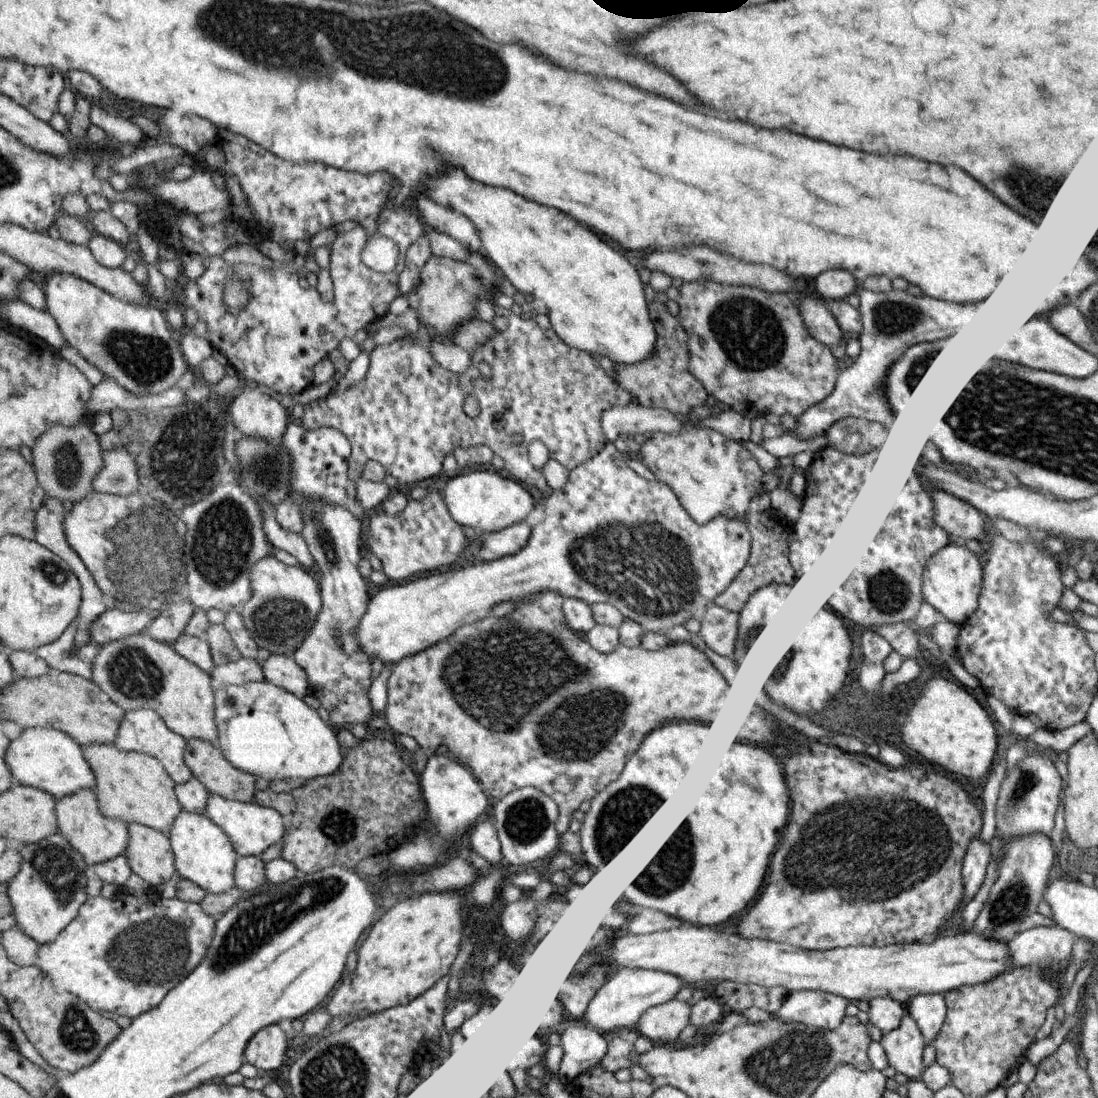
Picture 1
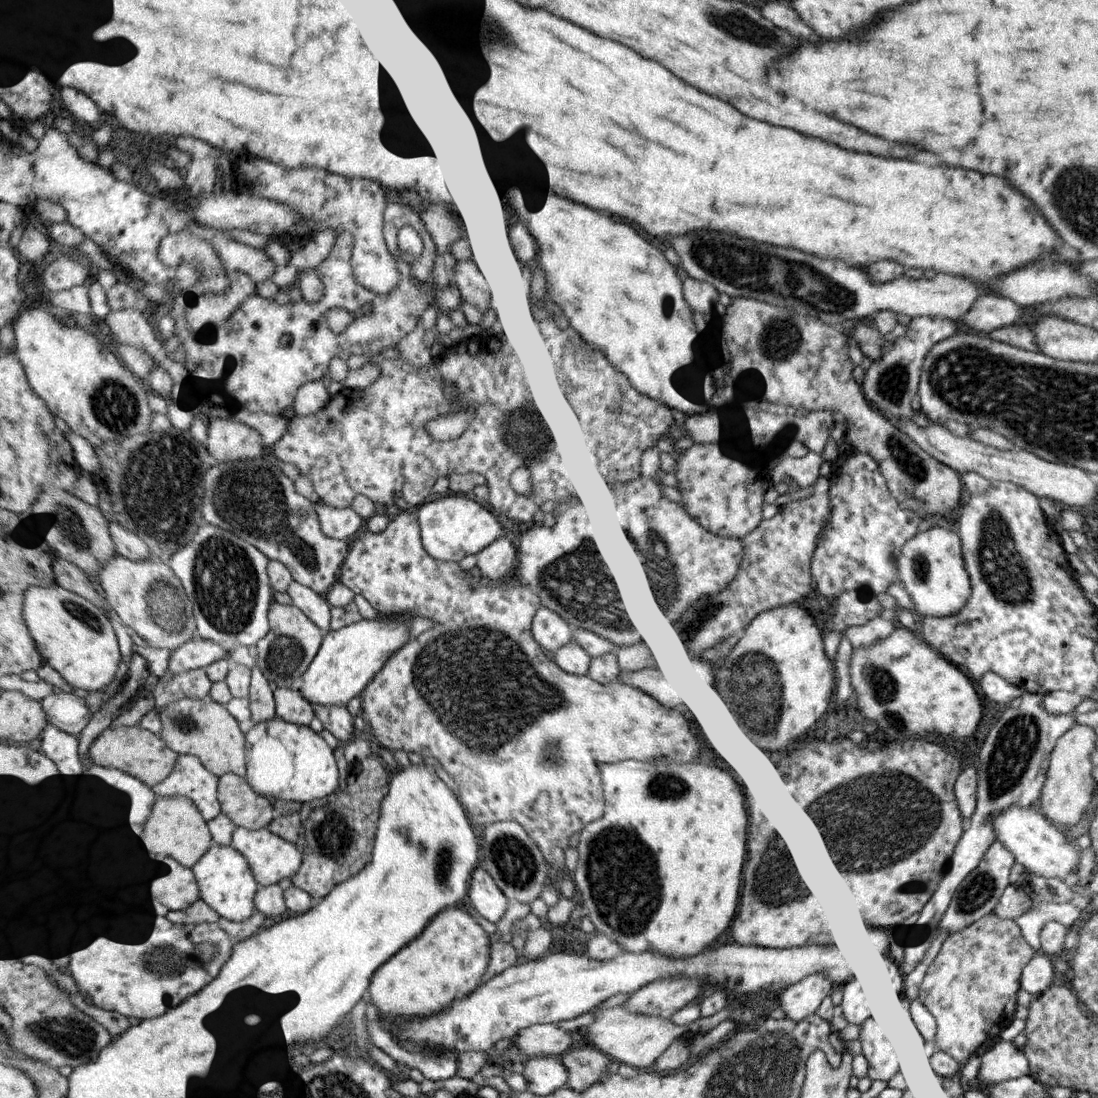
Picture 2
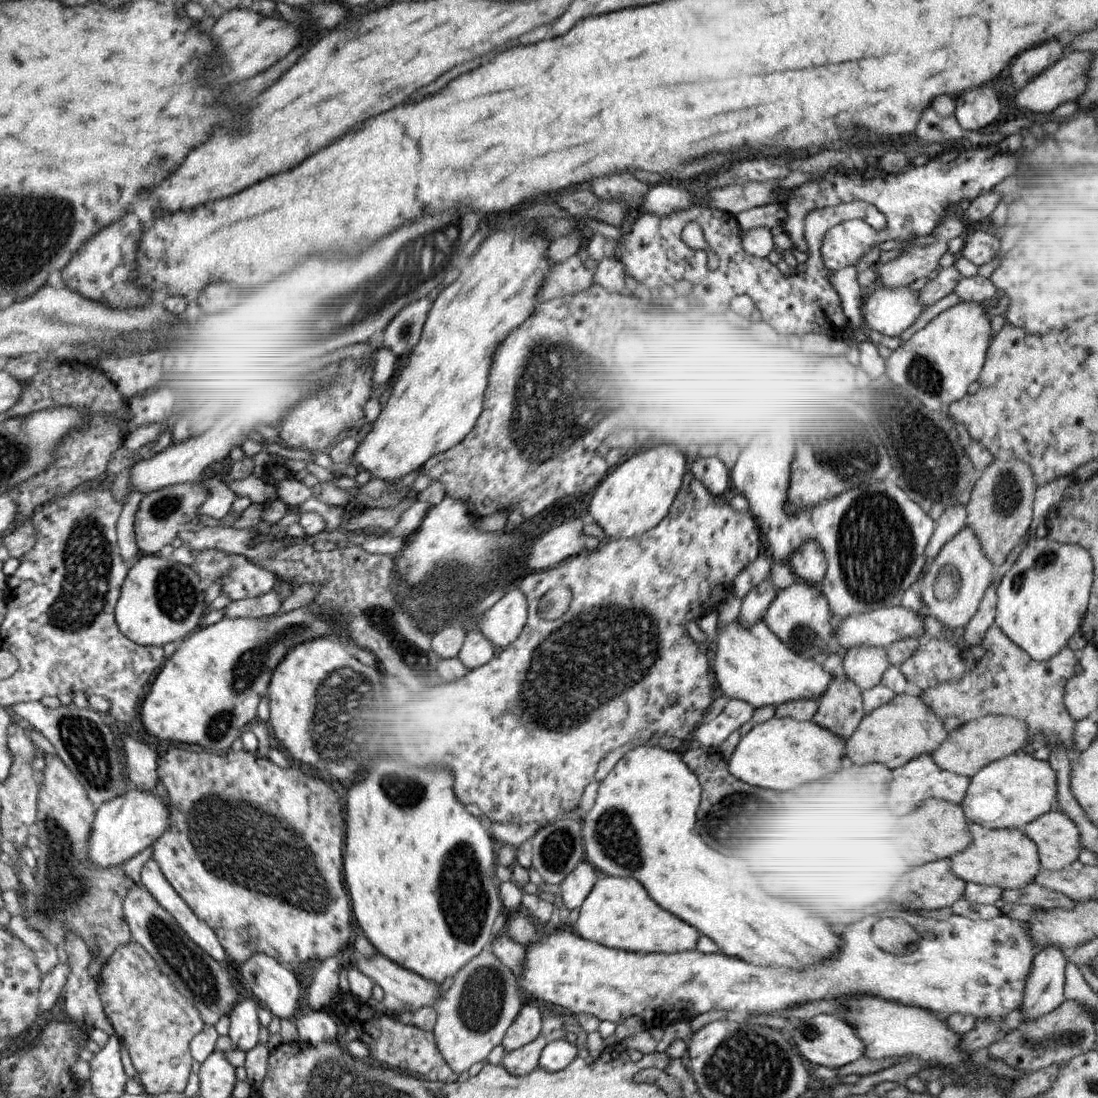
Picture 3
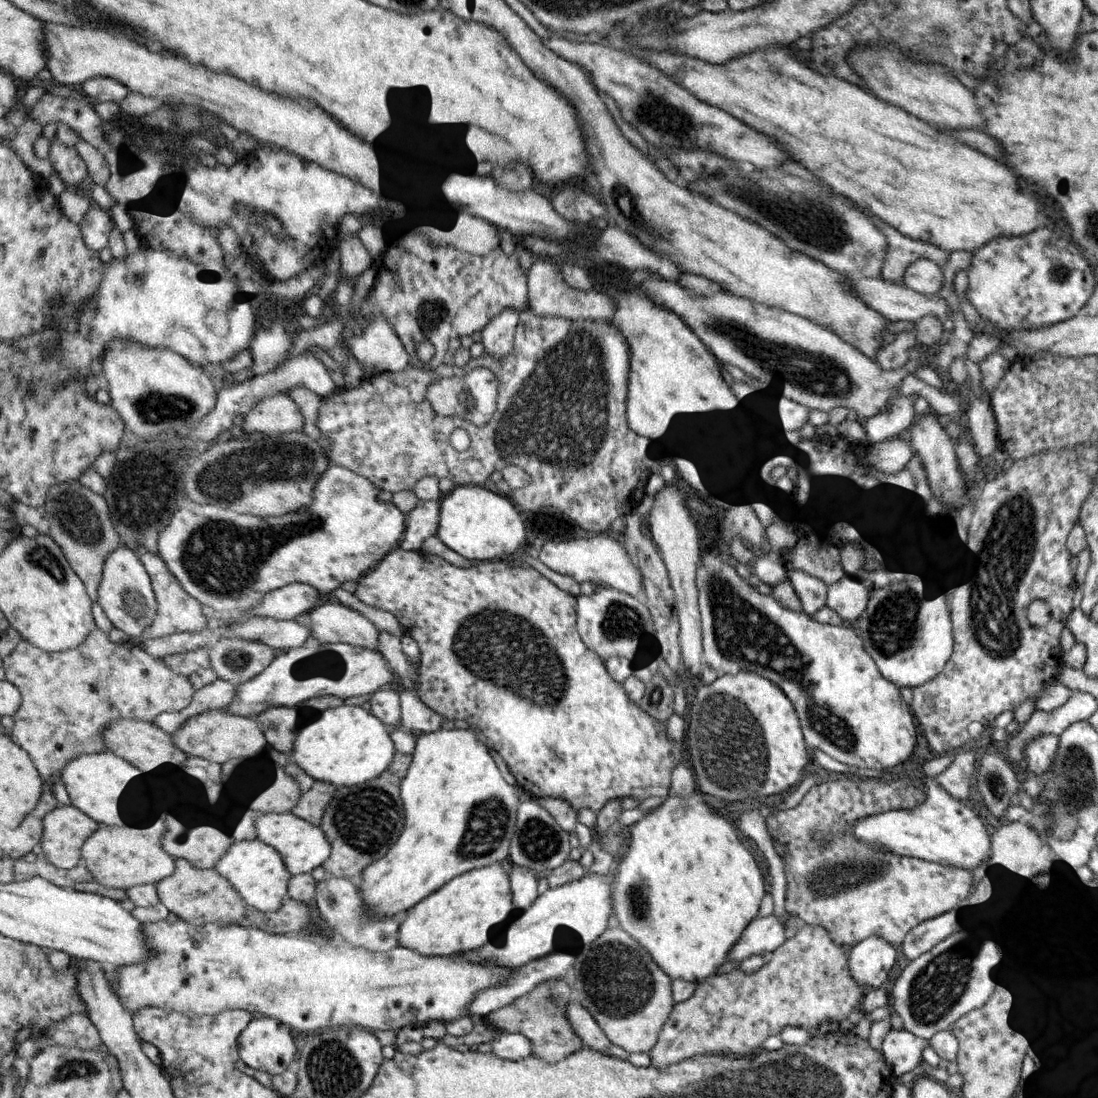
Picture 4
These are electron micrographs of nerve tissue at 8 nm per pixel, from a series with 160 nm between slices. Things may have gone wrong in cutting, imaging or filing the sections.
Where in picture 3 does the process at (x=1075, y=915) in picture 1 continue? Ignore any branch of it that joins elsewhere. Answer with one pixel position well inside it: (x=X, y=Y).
(x=124, y=825)

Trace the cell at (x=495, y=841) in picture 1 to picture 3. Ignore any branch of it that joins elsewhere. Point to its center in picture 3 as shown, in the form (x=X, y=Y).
(x=575, y=885)

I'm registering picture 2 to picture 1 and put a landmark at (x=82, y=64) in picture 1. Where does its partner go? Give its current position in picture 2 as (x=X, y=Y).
(x=72, y=79)

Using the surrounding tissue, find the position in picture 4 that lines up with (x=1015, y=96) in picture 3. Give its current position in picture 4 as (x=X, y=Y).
(x=79, y=54)

